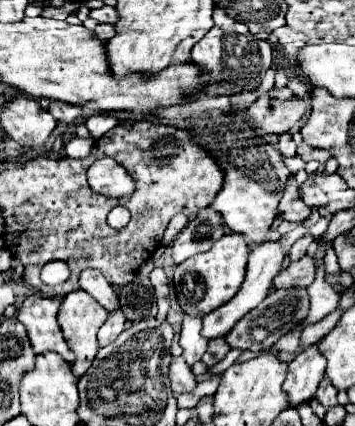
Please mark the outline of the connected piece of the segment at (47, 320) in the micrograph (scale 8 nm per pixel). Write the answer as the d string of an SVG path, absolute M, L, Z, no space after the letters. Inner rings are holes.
M26 297L22 309L18 313L18 321L26 325L28 339L34 353L54 351L58 353L68 365L76 361L74 353L68 349L60 325L56 321L56 313L60 309L60 299L40 299L40 297Z

